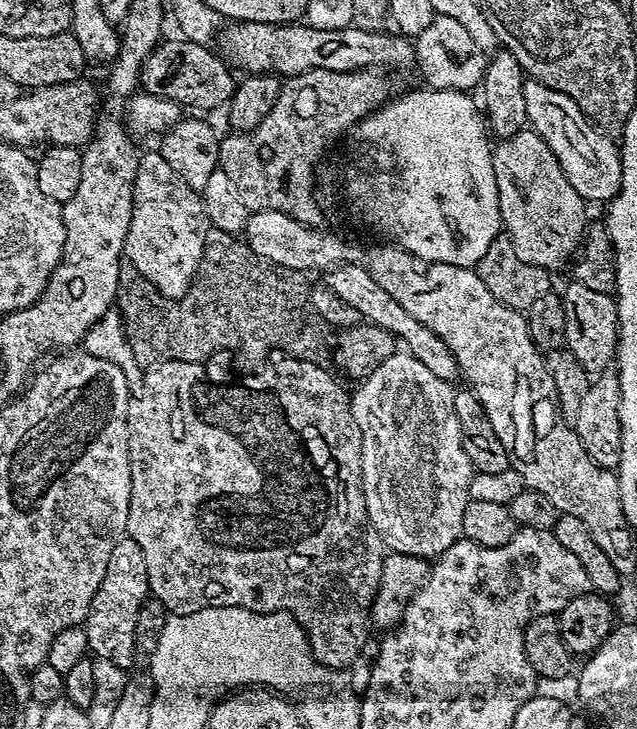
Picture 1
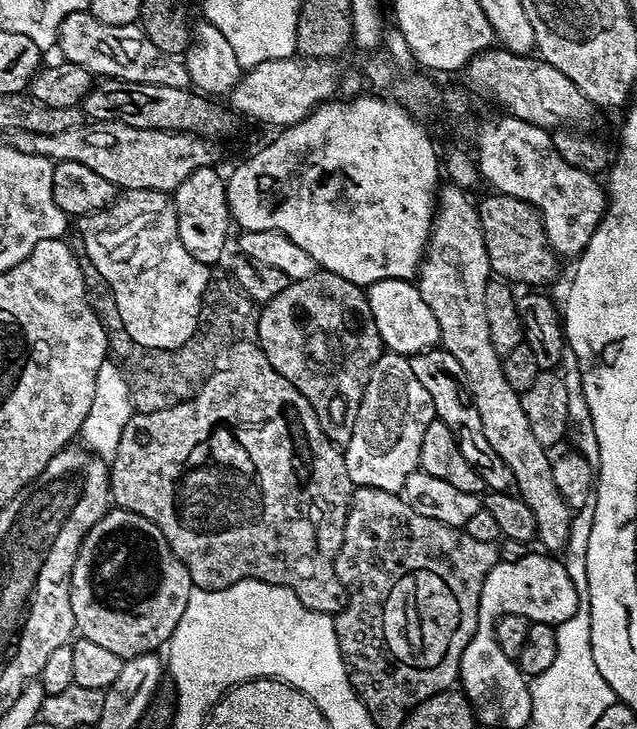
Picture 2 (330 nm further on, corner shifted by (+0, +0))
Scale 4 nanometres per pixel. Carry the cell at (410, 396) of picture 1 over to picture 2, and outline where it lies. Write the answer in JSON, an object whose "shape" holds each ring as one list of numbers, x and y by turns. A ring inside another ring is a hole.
{"shape":[[380,355,364,387,354,434,350,434,350,442,343,449,353,485,399,493,406,478,420,467,422,434,426,434,426,426,434,419,436,411,430,394,410,370,408,359,403,355]]}

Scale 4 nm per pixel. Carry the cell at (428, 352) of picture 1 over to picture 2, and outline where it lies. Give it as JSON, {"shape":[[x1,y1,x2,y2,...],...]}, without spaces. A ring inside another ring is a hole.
{"shape":[[442,346,425,349,407,357,410,370,418,377,418,382,426,386,426,394,430,394,432,405,436,411,436,419,441,420,456,436,460,443,466,462,470,462,480,472,485,489,493,492,507,492,513,487,510,466,494,454,494,446,486,442,486,434,482,430,482,418,478,418,478,410,472,404,472,393,464,383,464,371,458,366,458,358,450,354]]}

